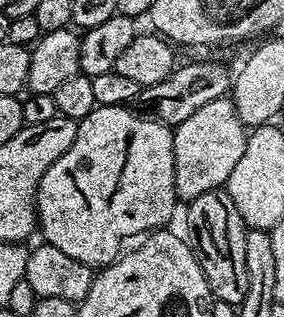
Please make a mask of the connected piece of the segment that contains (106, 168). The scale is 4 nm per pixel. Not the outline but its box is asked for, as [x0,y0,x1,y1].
[37,106,176,268]

